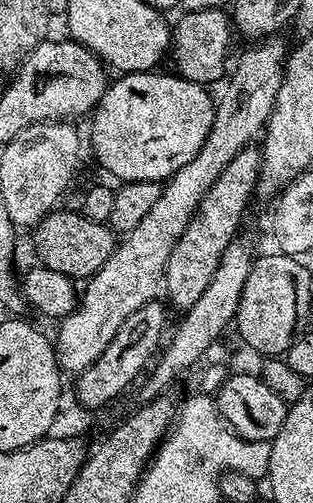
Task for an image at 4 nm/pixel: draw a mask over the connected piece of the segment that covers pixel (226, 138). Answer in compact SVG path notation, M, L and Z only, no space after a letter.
M279 35L262 38L252 44L255 45L252 49L240 55L236 65L234 62L231 82L229 77L227 90L217 97L213 127L199 154L167 178L160 198L145 219L118 242L115 254L105 263L105 267L97 270L86 282L87 290L84 293L82 290L74 313L58 322L59 341L57 337L54 342L55 356L64 374L78 375L87 370L101 355L101 351L109 347L121 323L125 323L125 319L129 319L137 307L152 301L158 289L160 292L169 255L173 255L177 239L185 235L185 227L189 227L201 199L205 199L217 175L225 171L229 159L233 159L237 151L248 148L254 142L251 140L255 136L256 140L264 132L275 106L277 91L281 91L281 79L289 52L289 45L281 38Z

